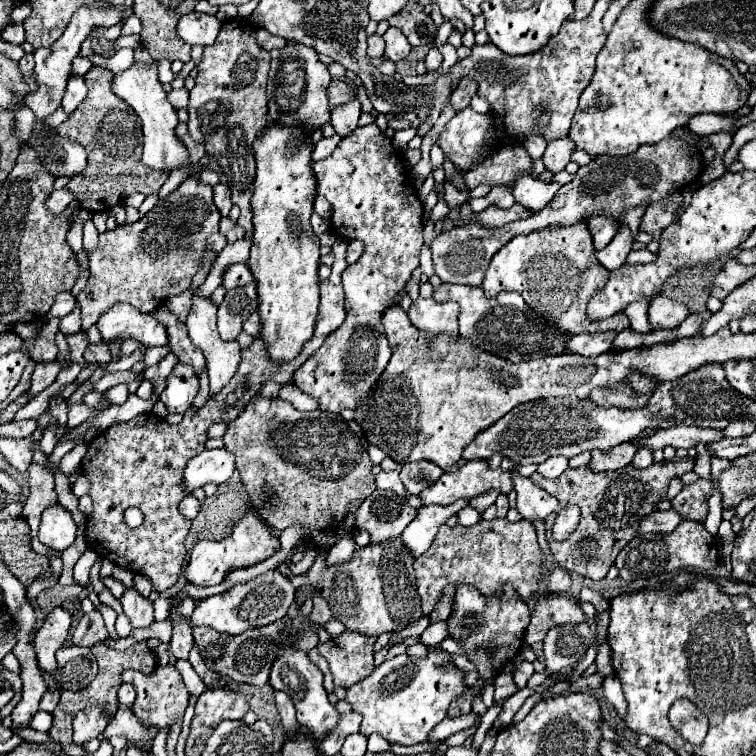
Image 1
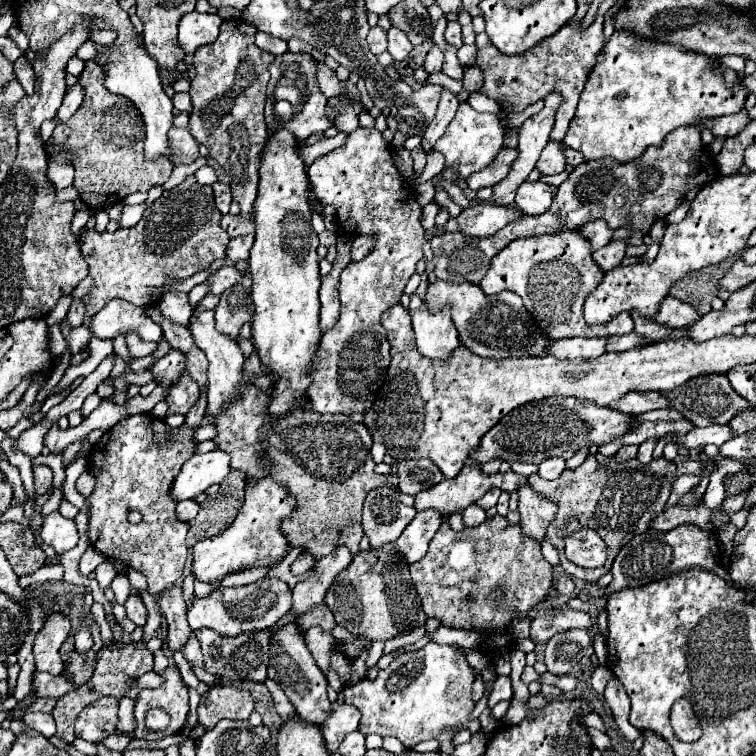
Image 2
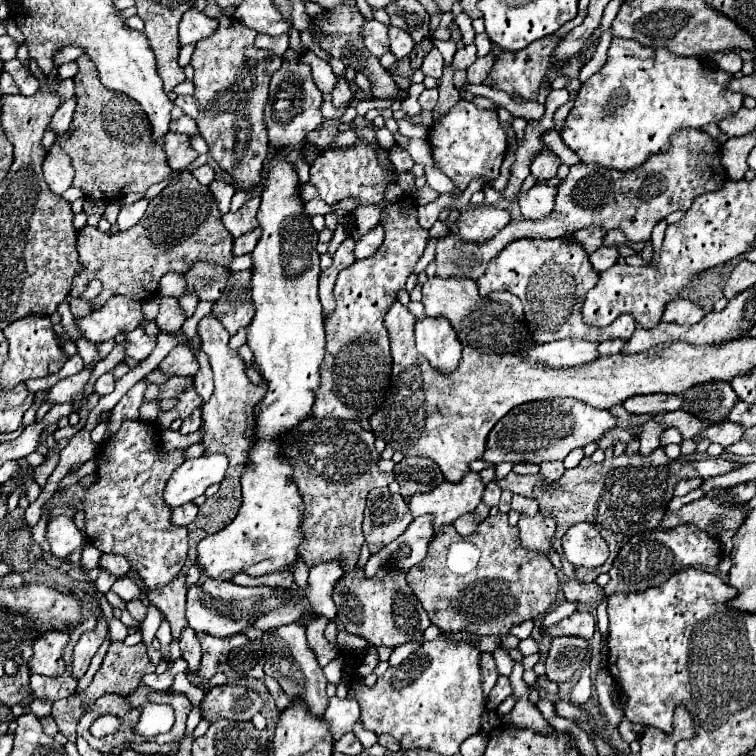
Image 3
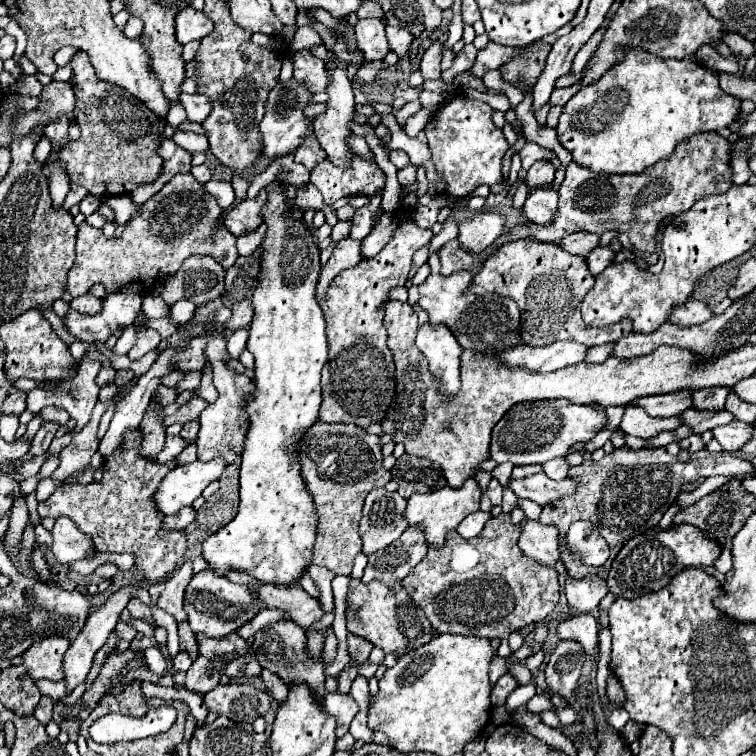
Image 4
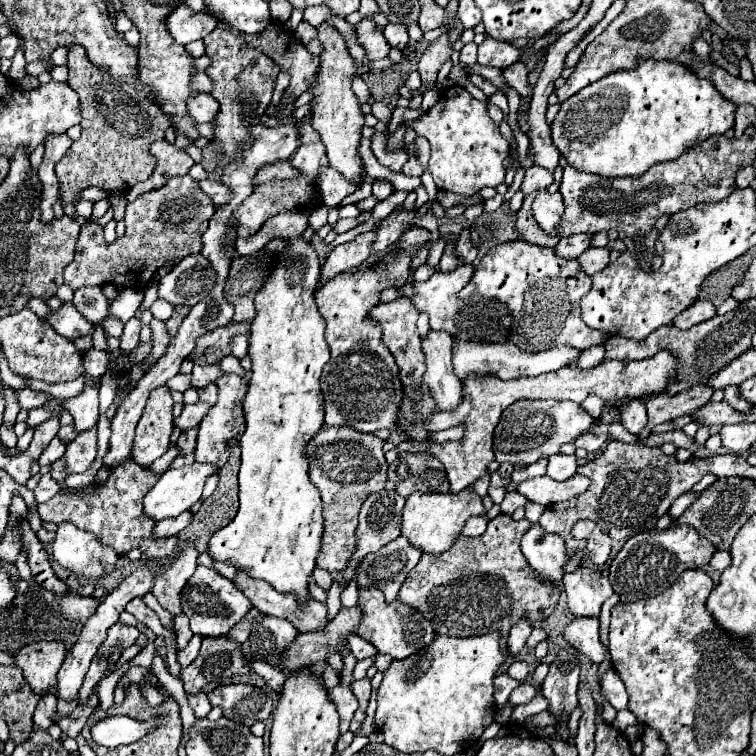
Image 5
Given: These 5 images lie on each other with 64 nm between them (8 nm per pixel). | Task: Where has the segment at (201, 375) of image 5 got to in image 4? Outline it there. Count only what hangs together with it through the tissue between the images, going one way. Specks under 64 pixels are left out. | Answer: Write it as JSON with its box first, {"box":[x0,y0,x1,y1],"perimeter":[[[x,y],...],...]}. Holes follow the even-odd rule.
{"box":[174,372,200,394],"perimeter":[[[186,372],[184,378],[180,380],[178,388],[174,388],[174,390],[176,390],[176,394],[180,394],[184,390],[196,390],[198,384],[200,384],[200,372],[194,372],[194,374],[192,372]]]}

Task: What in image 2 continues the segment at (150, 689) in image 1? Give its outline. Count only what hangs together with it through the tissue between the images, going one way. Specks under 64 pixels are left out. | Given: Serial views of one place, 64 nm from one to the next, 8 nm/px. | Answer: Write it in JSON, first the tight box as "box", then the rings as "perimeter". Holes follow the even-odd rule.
{"box":[134,664,188,736],"perimeter":[[[170,664],[166,670],[160,672],[160,676],[164,678],[164,686],[160,686],[160,688],[144,688],[144,690],[140,690],[140,694],[136,698],[134,716],[136,716],[136,724],[138,724],[138,728],[136,728],[138,734],[140,732],[150,732],[144,726],[146,712],[150,708],[162,708],[162,710],[166,710],[170,714],[170,724],[168,724],[168,728],[164,730],[162,736],[180,732],[184,722],[186,722],[188,688],[184,686],[178,668],[174,664]]]}

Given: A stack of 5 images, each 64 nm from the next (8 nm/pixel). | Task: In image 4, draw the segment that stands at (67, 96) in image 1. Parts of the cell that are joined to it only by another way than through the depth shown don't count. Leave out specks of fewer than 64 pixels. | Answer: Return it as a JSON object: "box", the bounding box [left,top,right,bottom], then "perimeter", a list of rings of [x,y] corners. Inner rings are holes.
{"box":[44,114,70,150],"perimeter":[[[62,114],[56,122],[50,122],[48,128],[44,128],[44,136],[48,136],[48,138],[52,140],[52,144],[62,150],[64,144],[68,142],[68,138],[66,138],[68,126],[70,126],[70,120],[68,120],[68,116]]]}

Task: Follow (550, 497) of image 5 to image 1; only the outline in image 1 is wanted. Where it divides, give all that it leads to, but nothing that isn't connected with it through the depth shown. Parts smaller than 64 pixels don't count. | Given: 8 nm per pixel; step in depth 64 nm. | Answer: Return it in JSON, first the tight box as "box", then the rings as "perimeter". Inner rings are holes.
{"box":[420,460,512,504],"perimeter":[[[470,460],[460,470],[452,474],[442,474],[436,484],[420,494],[420,498],[424,504],[452,504],[452,500],[470,500],[488,490],[508,494],[512,490],[512,484],[508,484],[506,480],[508,474],[502,470],[494,472],[486,460]]]}

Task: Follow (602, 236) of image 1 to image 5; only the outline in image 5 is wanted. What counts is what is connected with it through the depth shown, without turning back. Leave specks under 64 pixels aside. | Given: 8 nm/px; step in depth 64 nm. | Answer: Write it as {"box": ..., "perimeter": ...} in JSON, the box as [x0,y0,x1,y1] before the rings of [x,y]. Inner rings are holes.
{"box":[556,234,592,258],"perimeter":[[[572,234],[568,238],[562,238],[556,244],[556,252],[564,258],[578,258],[584,250],[590,248],[590,242],[592,242],[592,236],[588,234]]]}

